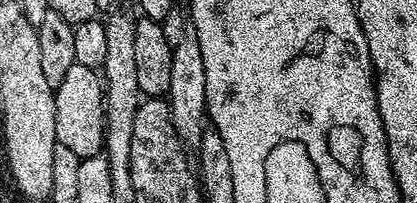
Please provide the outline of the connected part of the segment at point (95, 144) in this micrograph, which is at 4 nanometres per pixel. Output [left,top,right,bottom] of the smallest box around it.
[54,65,106,157]

